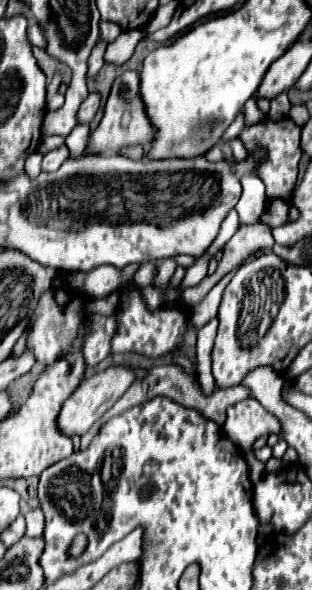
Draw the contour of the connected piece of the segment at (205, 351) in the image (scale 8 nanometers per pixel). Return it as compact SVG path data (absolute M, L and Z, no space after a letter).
M210 319L202 329L197 333L196 343L196 369L198 369L198 379L200 379L200 387L204 389L206 385L210 389L206 389L204 393L212 395L216 385L214 385L214 377L212 377L211 352L214 345L214 337L216 337L216 327L218 327L218 319Z

